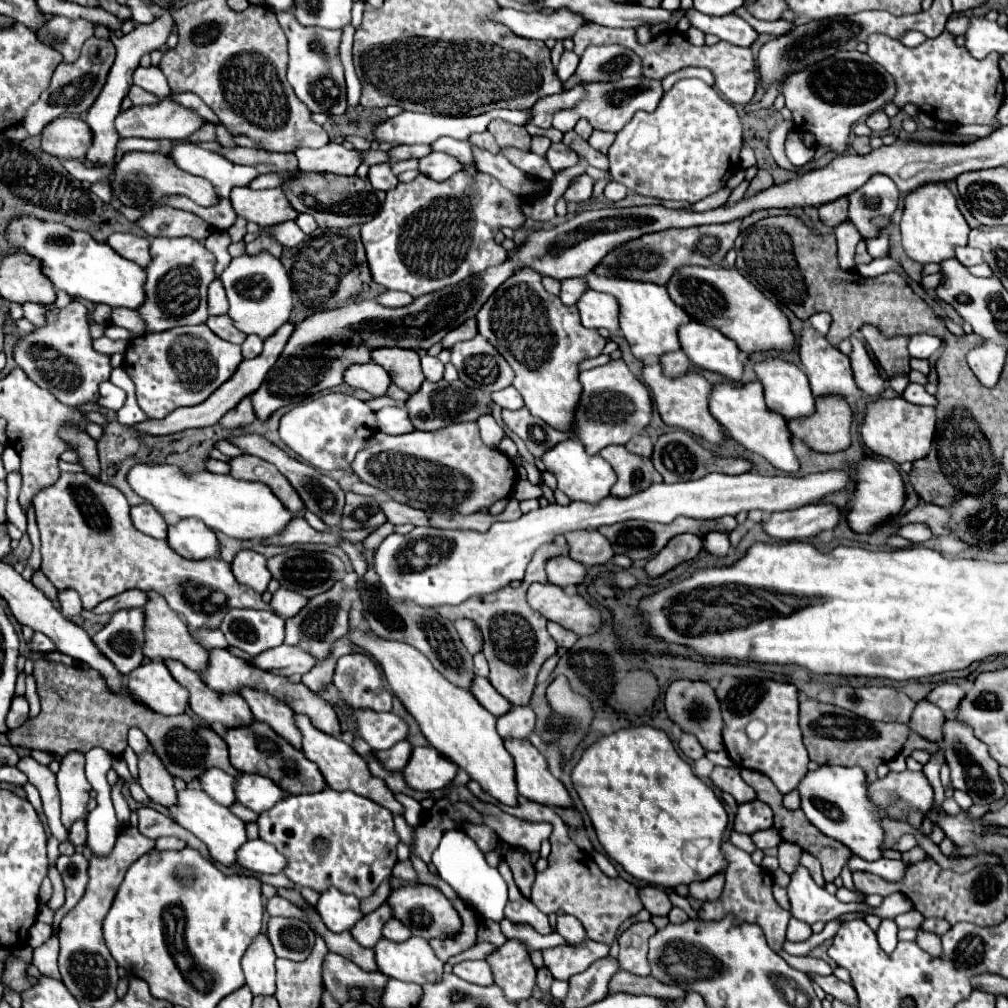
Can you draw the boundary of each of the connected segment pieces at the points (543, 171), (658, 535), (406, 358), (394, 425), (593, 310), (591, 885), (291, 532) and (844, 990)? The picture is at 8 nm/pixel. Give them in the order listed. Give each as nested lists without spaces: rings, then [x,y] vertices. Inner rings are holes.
[[[513,146],[501,148],[499,152],[511,164],[515,164],[519,170],[527,172],[529,176],[535,176],[535,178],[541,178],[541,180],[549,180],[553,176],[553,170],[551,170],[549,162],[545,160],[545,156],[539,156],[539,154],[533,154],[533,152],[523,152],[523,150],[513,148]]]
[[[679,516],[671,524],[655,524],[655,522],[645,522],[645,520],[627,520],[627,522],[603,526],[603,528],[599,528],[599,532],[611,542],[611,548],[613,548],[615,554],[625,554],[631,560],[647,560],[647,558],[655,556],[673,536],[685,534],[685,532],[691,532],[691,534],[707,534],[707,530],[713,528],[713,526],[717,526],[717,524],[719,526],[725,526],[727,530],[733,530],[737,526],[733,516],[725,516],[725,518],[719,518],[719,520],[691,520],[691,518]]]
[[[377,348],[371,356],[371,360],[387,370],[391,376],[391,382],[405,390],[407,394],[415,394],[425,376],[419,364],[419,354],[415,350],[407,348]]]
[[[389,406],[375,412],[375,418],[381,426],[381,432],[385,434],[407,434],[413,432],[413,424],[407,416],[405,406]]]
[[[587,290],[577,302],[581,322],[587,328],[607,328],[615,332],[619,328],[619,304],[617,298],[605,292]]]
[[[519,796],[519,806],[503,806],[503,812],[531,822],[551,822],[553,836],[551,836],[551,854],[549,854],[549,866],[537,874],[533,884],[533,904],[543,914],[555,914],[565,912],[581,920],[581,924],[587,930],[587,936],[595,942],[603,942],[613,946],[617,942],[619,926],[629,920],[631,916],[639,914],[643,910],[643,904],[637,896],[637,888],[623,880],[621,876],[609,878],[605,876],[599,866],[593,862],[589,854],[585,854],[577,844],[567,836],[567,828],[563,820],[553,812],[553,808],[547,808],[543,804],[535,804],[523,796]]]
[[[293,518],[279,534],[273,534],[269,538],[263,538],[261,544],[267,546],[291,546],[297,542],[325,542],[325,544],[337,544],[341,538],[347,538],[349,542],[361,542],[371,530],[333,530],[333,532],[317,532],[309,526],[305,518]]]
[[[811,976],[811,980],[815,980],[823,990],[825,990],[825,994],[829,994],[829,996],[833,996],[835,1000],[841,1000],[841,1002],[845,1002],[845,1004],[849,1004],[849,1006],[855,1006],[855,1004],[859,1004],[859,1000],[857,1000],[857,992],[855,992],[855,988],[853,986],[849,986],[849,984],[845,984],[843,980],[839,980],[837,976]]]

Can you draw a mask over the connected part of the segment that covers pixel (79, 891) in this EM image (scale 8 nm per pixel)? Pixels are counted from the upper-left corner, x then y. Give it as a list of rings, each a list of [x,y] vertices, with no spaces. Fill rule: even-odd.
[[[73,854],[73,856],[59,856],[57,860],[57,870],[63,878],[65,884],[65,904],[55,912],[53,925],[59,925],[63,917],[79,902],[79,898],[85,892],[85,886],[89,882],[87,876],[87,866],[89,862],[85,860],[83,854]]]

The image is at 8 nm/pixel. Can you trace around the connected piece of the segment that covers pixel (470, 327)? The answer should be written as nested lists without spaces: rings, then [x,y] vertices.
[[[469,318],[467,322],[463,322],[463,324],[457,326],[455,330],[451,330],[451,332],[441,340],[441,344],[443,344],[443,348],[451,348],[453,344],[457,344],[457,342],[461,342],[461,340],[471,340],[475,334],[477,334],[477,320],[475,320],[475,318]]]

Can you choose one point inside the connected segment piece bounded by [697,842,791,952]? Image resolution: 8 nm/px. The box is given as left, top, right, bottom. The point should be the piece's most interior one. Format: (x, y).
(747, 894)

